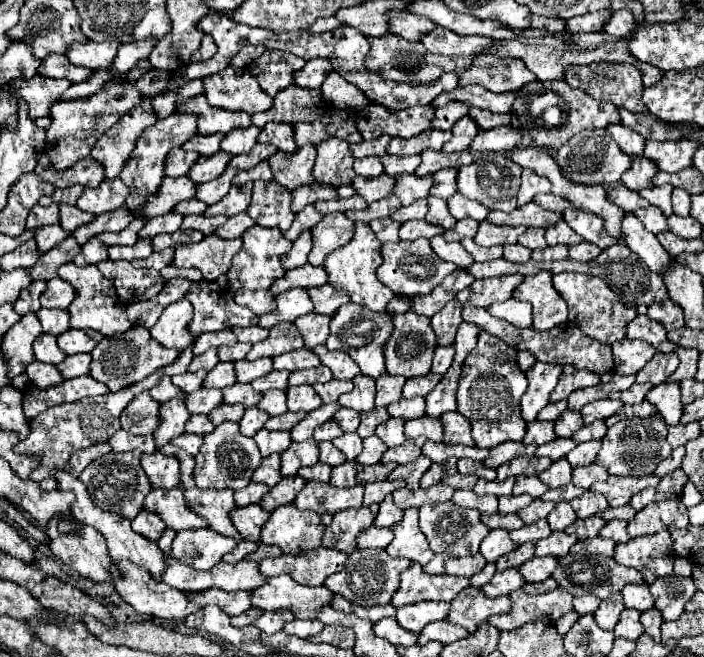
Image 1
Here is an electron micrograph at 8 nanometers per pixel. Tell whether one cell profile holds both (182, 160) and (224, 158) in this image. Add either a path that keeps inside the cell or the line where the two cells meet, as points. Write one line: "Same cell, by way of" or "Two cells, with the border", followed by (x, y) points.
Two cells, with the border (188, 176), (188, 172), (191, 170), (191, 167), (195, 164), (195, 161), (197, 161), (197, 159), (200, 156)

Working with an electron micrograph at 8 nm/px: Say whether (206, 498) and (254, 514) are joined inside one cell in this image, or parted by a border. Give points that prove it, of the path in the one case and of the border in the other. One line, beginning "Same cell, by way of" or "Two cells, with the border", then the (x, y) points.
Two cells, with the border (236, 507), (236, 509), (233, 509), (233, 512), (229, 513), (229, 517), (235, 529), (244, 539)

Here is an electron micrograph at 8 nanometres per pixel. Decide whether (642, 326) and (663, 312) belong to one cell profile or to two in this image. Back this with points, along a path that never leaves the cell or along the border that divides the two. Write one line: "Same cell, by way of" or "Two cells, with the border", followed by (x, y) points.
Two cells, with the border (644, 312), (649, 319), (661, 323), (668, 332)

